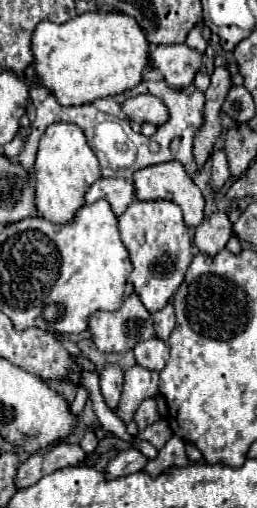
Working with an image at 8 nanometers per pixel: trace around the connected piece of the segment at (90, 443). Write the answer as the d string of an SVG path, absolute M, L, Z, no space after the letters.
M95 425L87 429L87 433L85 433L85 437L81 439L81 443L79 443L79 445L83 447L83 451L85 451L85 453L93 453L93 451L95 451L95 447L97 447L97 435L95 435Z

